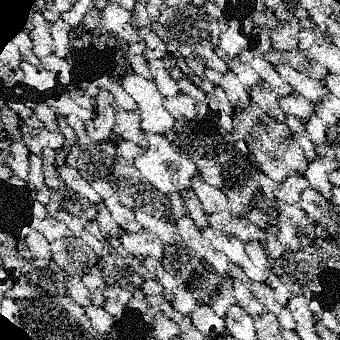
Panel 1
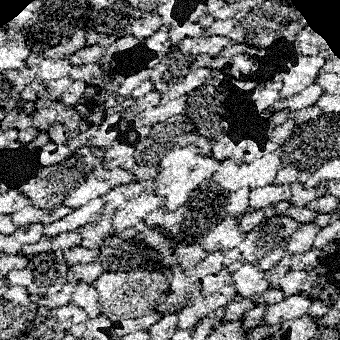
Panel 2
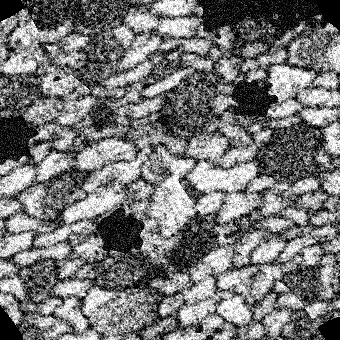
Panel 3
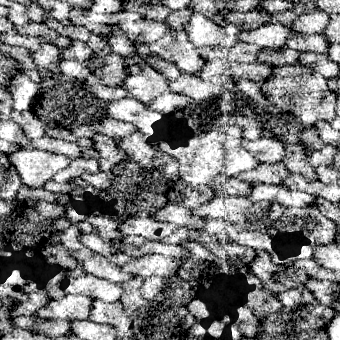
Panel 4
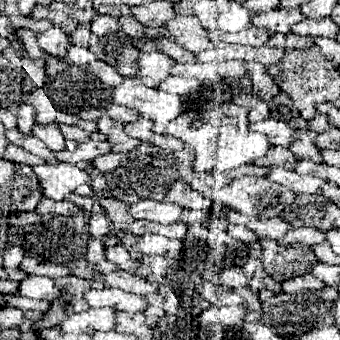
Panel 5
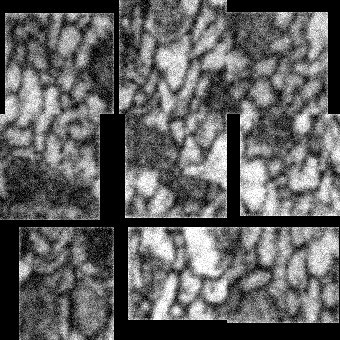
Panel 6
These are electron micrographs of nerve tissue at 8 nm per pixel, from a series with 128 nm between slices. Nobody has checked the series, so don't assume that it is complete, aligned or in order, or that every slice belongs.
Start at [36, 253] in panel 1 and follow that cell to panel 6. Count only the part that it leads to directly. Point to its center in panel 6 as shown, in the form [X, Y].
[13, 136]

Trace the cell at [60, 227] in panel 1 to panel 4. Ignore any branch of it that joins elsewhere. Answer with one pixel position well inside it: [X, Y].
[145, 267]

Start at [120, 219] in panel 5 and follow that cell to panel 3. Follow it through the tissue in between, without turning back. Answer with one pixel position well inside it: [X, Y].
[199, 64]

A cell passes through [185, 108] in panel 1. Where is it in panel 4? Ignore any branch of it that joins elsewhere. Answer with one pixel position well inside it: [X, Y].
[169, 102]

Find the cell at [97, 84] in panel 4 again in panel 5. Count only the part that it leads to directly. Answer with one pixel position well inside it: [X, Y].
[104, 72]

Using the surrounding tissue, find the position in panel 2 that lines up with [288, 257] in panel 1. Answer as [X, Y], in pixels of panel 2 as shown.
[75, 255]

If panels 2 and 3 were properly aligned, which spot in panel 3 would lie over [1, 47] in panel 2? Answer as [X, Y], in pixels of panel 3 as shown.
[27, 43]

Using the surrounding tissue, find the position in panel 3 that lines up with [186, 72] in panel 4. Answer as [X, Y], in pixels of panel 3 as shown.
[218, 277]

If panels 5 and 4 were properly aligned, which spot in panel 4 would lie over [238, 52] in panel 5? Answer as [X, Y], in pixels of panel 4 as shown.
[246, 67]

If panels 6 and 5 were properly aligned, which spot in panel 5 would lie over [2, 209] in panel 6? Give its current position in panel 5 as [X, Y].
[218, 324]

